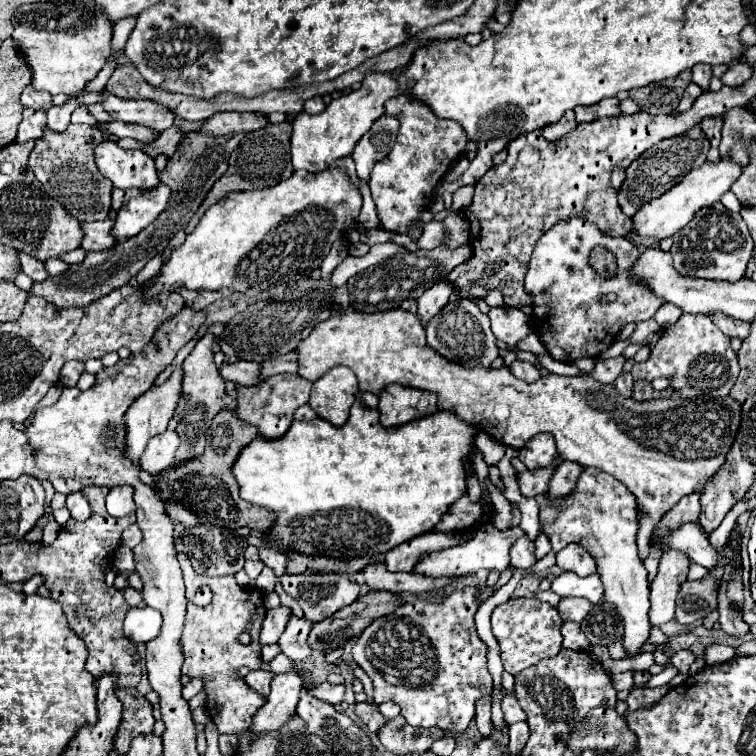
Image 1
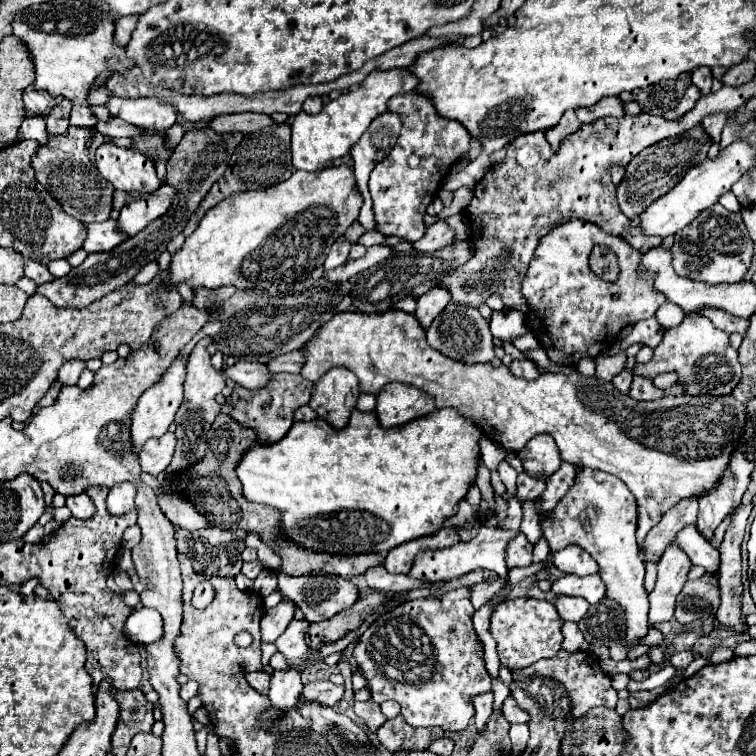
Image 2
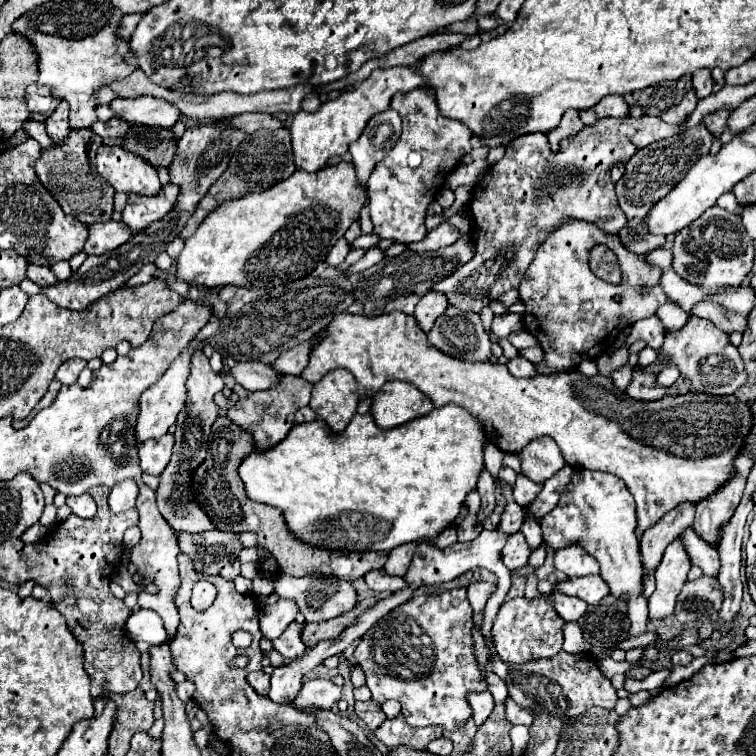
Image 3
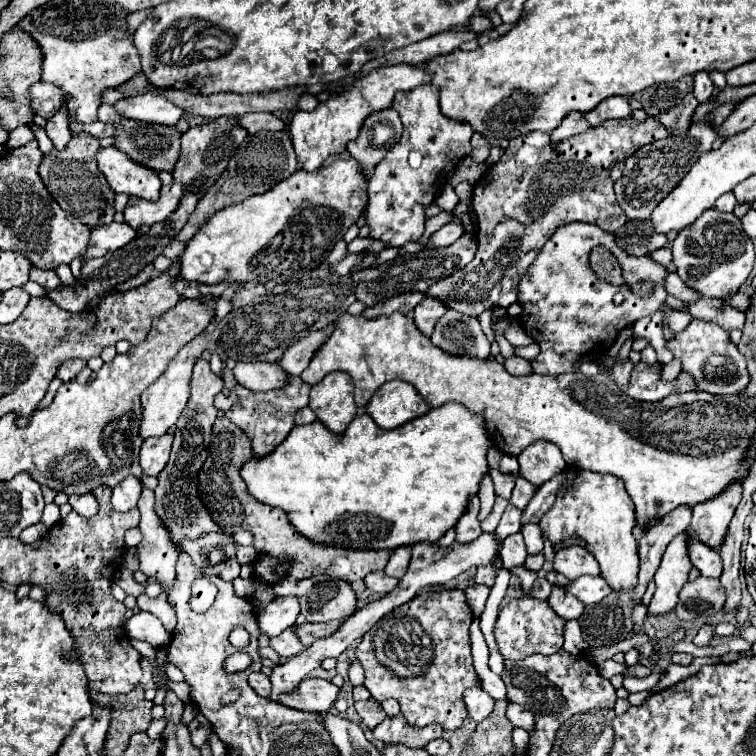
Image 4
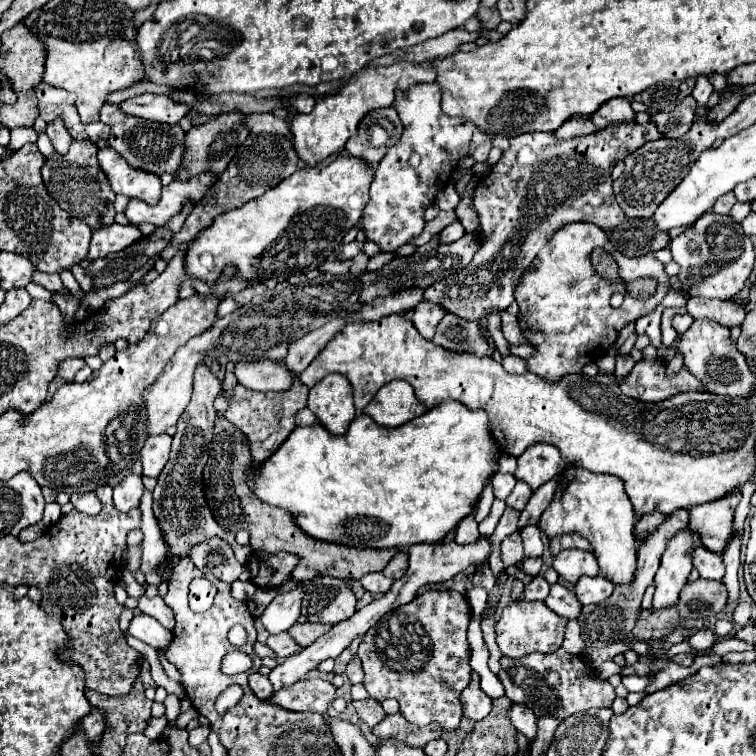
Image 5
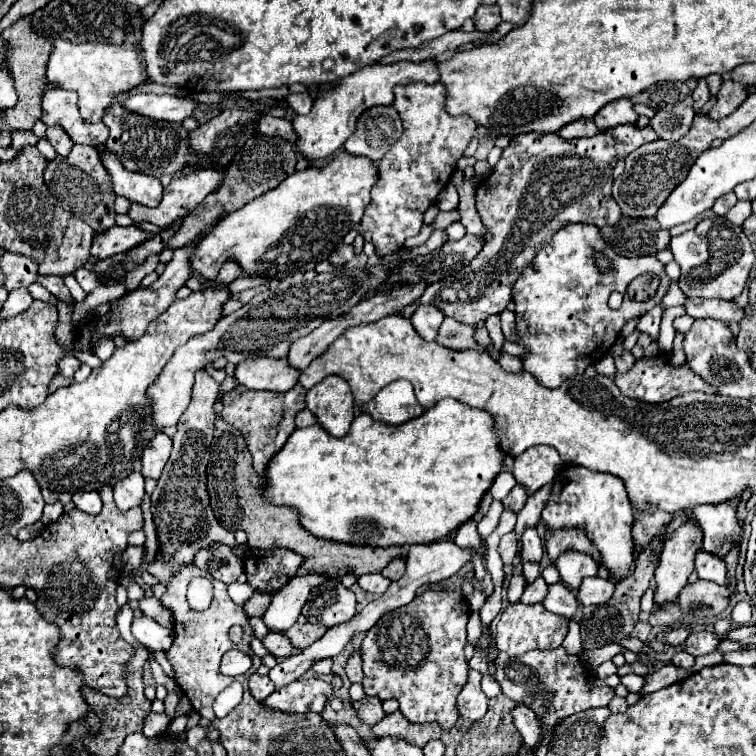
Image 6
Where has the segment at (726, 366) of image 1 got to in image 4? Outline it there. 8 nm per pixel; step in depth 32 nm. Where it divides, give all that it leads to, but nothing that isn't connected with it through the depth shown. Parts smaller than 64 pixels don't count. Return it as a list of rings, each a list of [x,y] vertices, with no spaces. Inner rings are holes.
[[[692,320],[684,332],[674,334],[666,342],[666,348],[682,364],[682,372],[690,374],[696,382],[696,390],[710,394],[738,394],[748,384],[748,370],[738,348],[730,342],[728,332],[706,320]]]

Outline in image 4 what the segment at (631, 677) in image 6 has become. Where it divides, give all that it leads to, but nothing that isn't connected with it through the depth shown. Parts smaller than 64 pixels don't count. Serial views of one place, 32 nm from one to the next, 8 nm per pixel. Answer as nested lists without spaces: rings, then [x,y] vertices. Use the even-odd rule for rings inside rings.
[[[652,672],[652,674],[646,676],[646,678],[624,678],[624,688],[626,688],[628,692],[650,690],[650,688],[654,688],[654,686],[660,682],[662,676],[664,676],[664,672]]]

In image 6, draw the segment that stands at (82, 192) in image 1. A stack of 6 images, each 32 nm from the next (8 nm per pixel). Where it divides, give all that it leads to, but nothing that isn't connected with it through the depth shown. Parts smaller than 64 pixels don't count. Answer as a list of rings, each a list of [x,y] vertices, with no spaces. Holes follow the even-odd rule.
[[[74,144],[72,152],[66,158],[56,156],[54,160],[50,160],[44,170],[44,182],[50,194],[62,202],[62,208],[66,212],[72,212],[72,216],[84,220],[96,232],[102,232],[116,224],[114,222],[116,194],[112,192],[112,182],[108,180],[108,172],[104,172],[104,166],[100,164],[100,158],[98,158],[98,150],[94,146]]]

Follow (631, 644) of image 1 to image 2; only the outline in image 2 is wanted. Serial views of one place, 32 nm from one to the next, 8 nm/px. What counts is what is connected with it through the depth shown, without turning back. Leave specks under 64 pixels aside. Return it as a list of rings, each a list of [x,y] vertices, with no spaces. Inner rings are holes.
[[[580,468],[574,486],[554,508],[554,516],[542,522],[542,534],[552,552],[566,544],[580,544],[600,566],[600,578],[606,584],[606,598],[618,602],[626,618],[626,644],[630,648],[648,634],[648,592],[644,586],[644,560],[636,544],[636,498],[622,480],[608,472]]]

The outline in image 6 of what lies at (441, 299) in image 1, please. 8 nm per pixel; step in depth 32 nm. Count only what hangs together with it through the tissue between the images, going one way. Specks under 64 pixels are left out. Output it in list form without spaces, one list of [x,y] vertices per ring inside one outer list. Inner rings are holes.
[[[420,304],[420,308],[410,318],[412,326],[424,340],[434,340],[440,320],[444,320],[444,314],[434,304]]]

